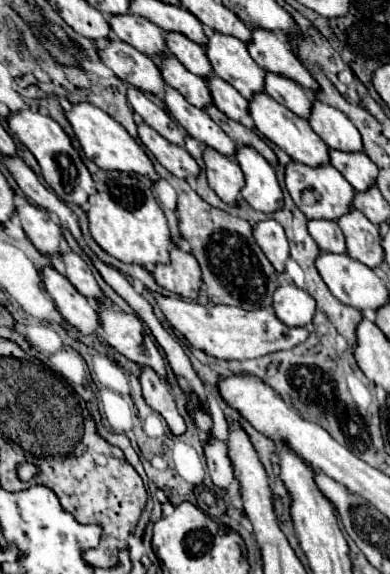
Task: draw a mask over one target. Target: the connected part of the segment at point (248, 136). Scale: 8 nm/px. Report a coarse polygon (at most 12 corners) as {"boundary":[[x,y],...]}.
{"boundary":[[215,105],[207,113],[237,145],[255,147],[269,163],[275,153],[253,129],[229,119]]}

